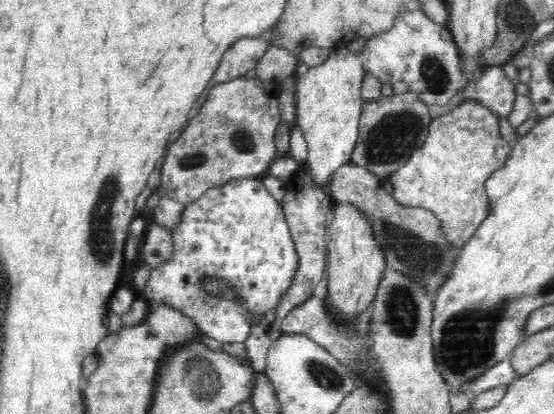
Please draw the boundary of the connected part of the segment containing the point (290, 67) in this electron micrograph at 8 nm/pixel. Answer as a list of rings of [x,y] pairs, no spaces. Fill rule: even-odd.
[[[270,45],[255,67],[256,78],[260,78],[262,81],[277,79],[282,82],[287,76],[295,75],[299,63],[300,61],[294,52]]]

